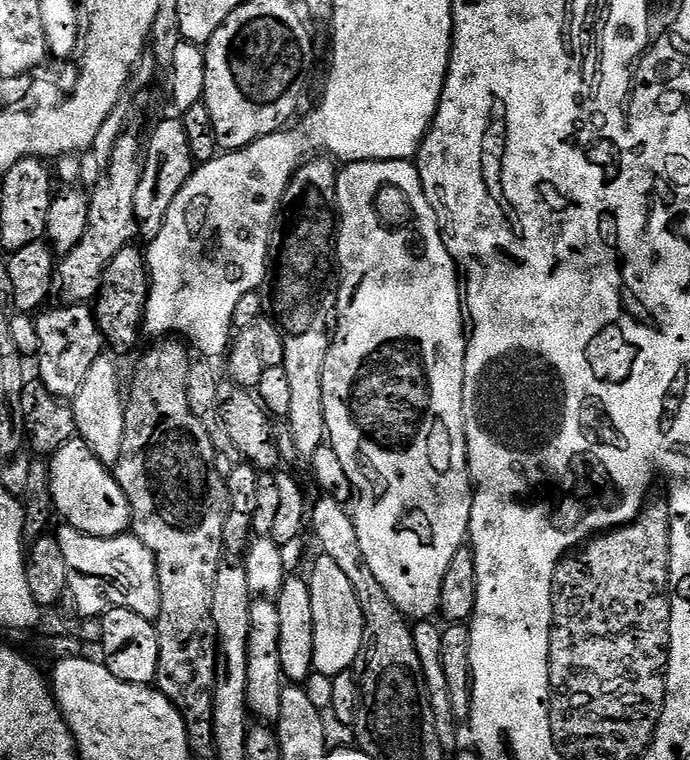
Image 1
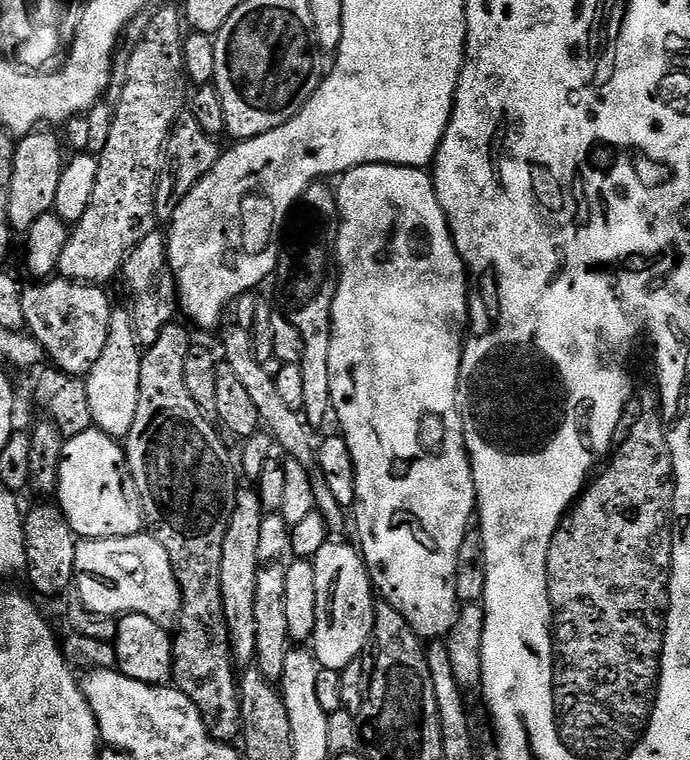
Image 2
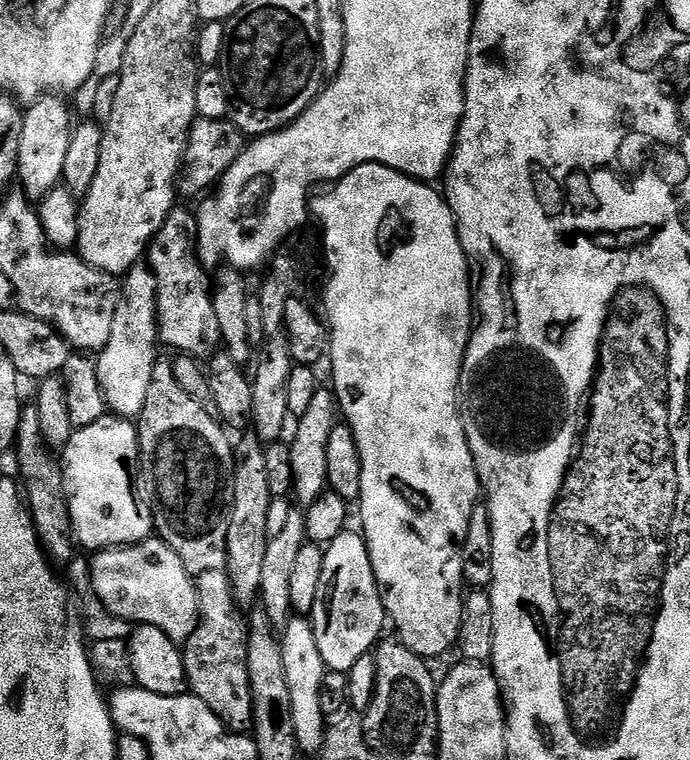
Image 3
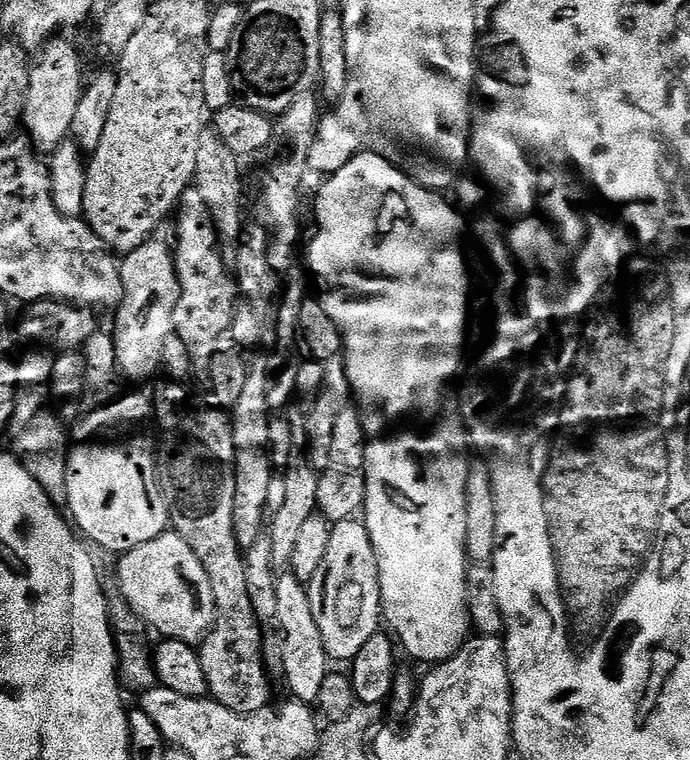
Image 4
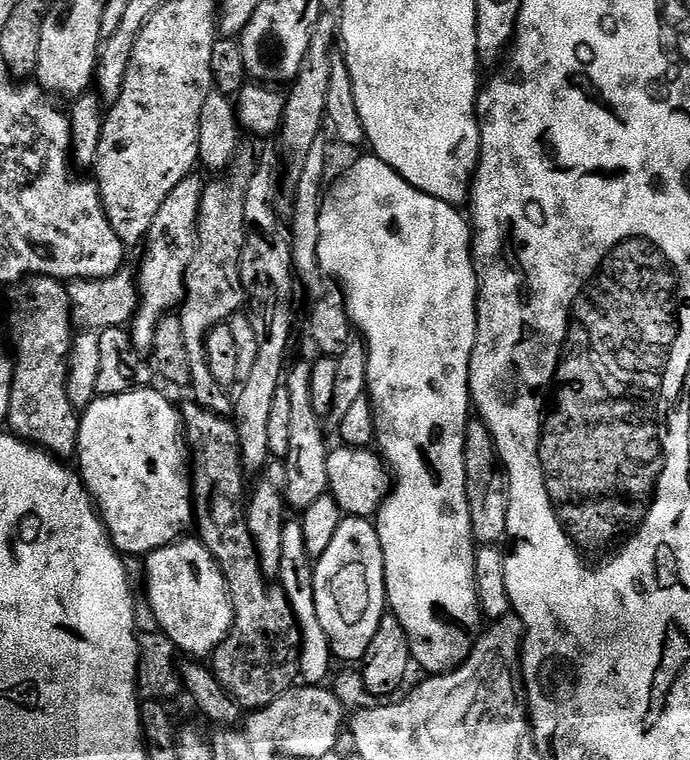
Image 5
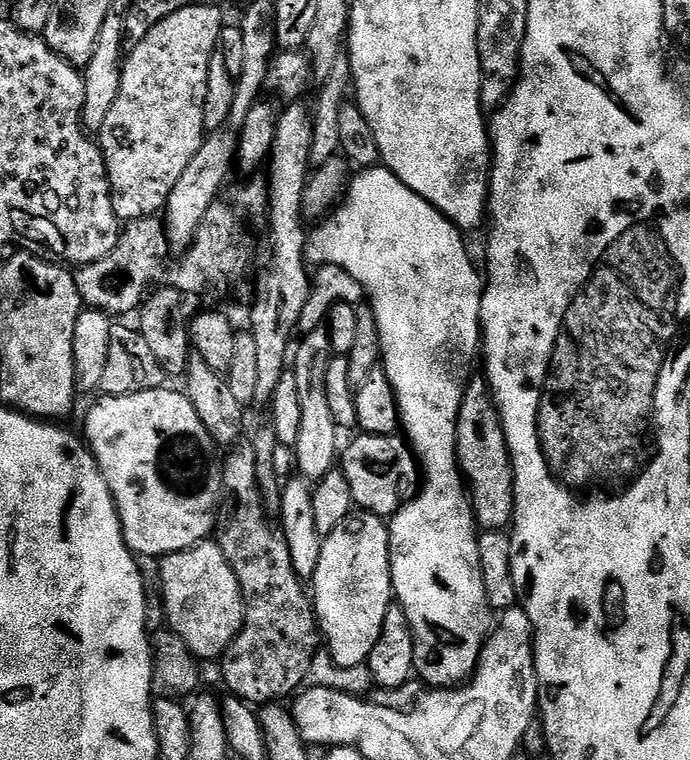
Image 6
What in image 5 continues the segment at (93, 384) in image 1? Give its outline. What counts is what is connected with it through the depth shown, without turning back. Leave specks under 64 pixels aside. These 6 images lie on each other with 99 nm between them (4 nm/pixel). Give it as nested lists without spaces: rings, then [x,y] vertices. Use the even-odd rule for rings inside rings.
[[[199,174],[182,178],[182,182],[170,190],[166,202],[162,202],[158,214],[154,214],[154,222],[150,222],[150,230],[142,244],[144,257],[138,271],[140,306],[130,321],[132,342],[138,349],[151,349],[158,322],[184,303],[184,279],[198,246],[198,210],[202,206],[205,187],[206,180]]]

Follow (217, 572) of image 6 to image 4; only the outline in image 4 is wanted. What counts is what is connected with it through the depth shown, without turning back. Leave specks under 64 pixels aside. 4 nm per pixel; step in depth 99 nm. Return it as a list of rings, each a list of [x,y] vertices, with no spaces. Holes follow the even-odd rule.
[[[174,530],[123,553],[120,560],[120,592],[132,612],[161,637],[193,646],[204,643],[216,625],[214,590],[206,566]]]

